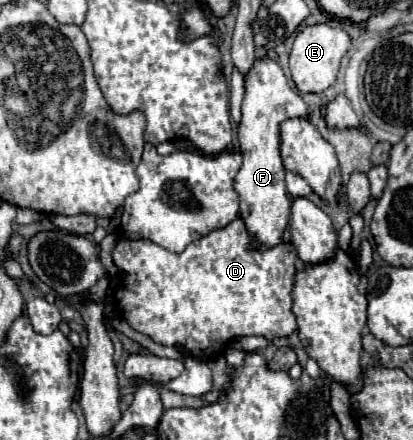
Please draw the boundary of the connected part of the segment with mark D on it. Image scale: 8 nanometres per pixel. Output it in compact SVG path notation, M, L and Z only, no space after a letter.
M236 218L228 228L210 232L208 238L192 242L182 254L172 254L148 240L130 240L122 236L114 248L114 264L122 270L124 278L114 296L126 322L164 346L178 346L178 350L196 356L198 360L214 360L222 354L226 342L240 336L262 336L274 340L290 336L296 330L296 318L292 314L292 284L294 284L294 258L292 244L278 244L266 252L250 250L250 236L244 222Z

